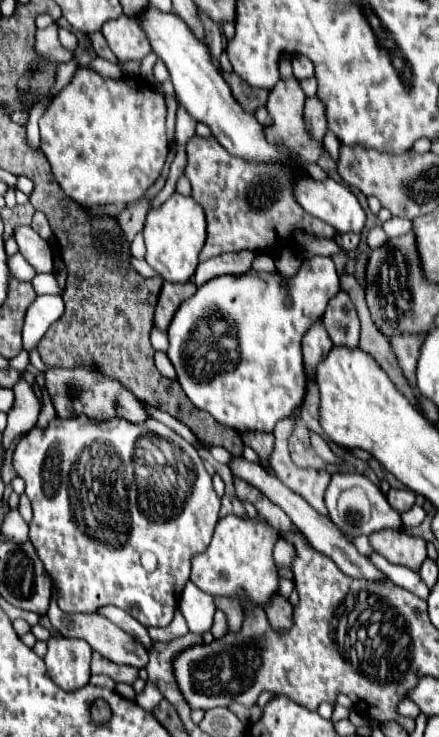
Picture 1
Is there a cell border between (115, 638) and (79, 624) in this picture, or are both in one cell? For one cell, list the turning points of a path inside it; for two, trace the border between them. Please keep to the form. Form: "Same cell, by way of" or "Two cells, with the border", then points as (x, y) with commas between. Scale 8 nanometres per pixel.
Same cell, by way of (97, 626)

